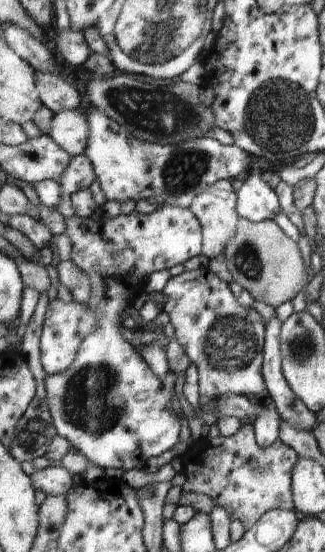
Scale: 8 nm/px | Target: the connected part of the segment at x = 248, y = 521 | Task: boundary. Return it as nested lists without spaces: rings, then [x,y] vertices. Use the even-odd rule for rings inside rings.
[[[245,422],[231,437],[200,437],[188,447],[182,473],[186,483],[182,491],[208,495],[222,507],[231,520],[237,520],[244,529],[251,529],[269,510],[295,510],[291,476],[299,455],[281,440],[263,448],[255,440],[254,425]]]

